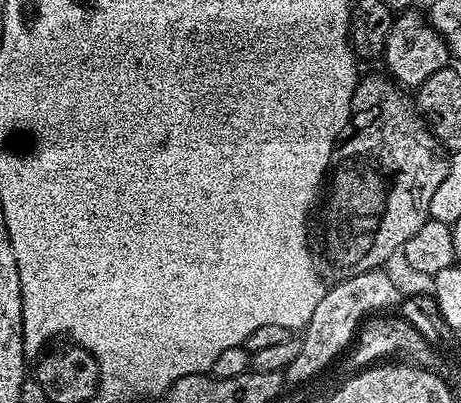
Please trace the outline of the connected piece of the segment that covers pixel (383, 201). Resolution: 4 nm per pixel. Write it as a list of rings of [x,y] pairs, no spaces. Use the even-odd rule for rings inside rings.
[[[381,74],[361,77],[357,81],[352,97],[351,133],[337,145],[330,167],[332,191],[324,206],[324,250],[344,276],[383,267],[383,262],[395,250],[396,253],[403,251],[406,240],[410,240],[410,236],[414,236],[414,232],[429,221],[430,196],[436,187],[436,182],[432,180],[425,186],[420,182],[426,181],[436,170],[437,135],[428,129],[413,99],[409,95],[407,98],[404,95],[407,93],[395,81]]]

